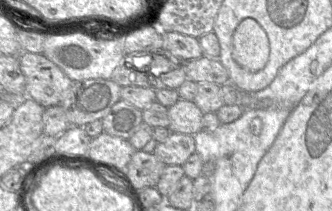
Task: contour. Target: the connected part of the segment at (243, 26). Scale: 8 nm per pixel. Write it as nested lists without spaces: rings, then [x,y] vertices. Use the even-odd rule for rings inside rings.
[[[245,18],[236,27],[231,40],[231,56],[249,72],[262,70],[270,57],[267,33],[253,18]]]

